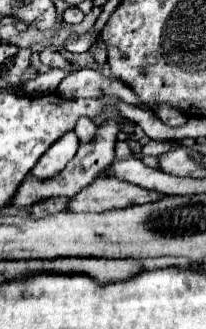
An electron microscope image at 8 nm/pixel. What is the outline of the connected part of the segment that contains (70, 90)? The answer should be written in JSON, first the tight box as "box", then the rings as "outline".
{"box":[58,68,140,104],"outline":[[[82,68],[82,70],[68,74],[60,82],[58,94],[64,98],[84,98],[84,96],[90,96],[90,98],[110,96],[110,98],[114,98],[114,96],[118,96],[120,100],[124,100],[128,104],[140,104],[136,94],[126,84],[122,84],[116,78],[106,78],[100,72],[90,70],[90,68]]]}

